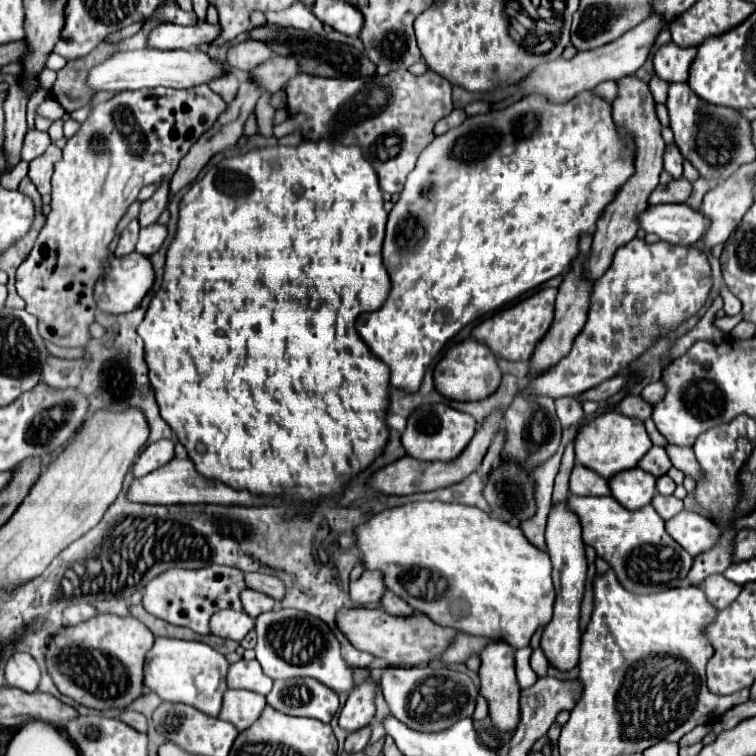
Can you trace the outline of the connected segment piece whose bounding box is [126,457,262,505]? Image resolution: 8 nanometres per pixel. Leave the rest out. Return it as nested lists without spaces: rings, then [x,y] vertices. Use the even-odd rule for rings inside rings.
[[[174,457],[172,461],[168,461],[164,467],[148,473],[146,477],[134,479],[126,491],[126,499],[128,501],[136,501],[136,503],[150,503],[150,505],[178,505],[178,503],[222,503],[222,505],[258,505],[262,501],[262,497],[254,497],[248,491],[234,491],[228,485],[220,483],[220,481],[212,481],[206,479],[204,475],[200,475],[192,461],[186,459],[178,459]]]

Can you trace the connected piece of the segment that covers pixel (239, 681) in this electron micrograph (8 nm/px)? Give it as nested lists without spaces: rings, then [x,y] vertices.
[[[240,659],[228,667],[228,677],[226,677],[228,689],[248,689],[260,695],[268,695],[272,689],[272,679],[264,675],[260,669],[260,663]]]

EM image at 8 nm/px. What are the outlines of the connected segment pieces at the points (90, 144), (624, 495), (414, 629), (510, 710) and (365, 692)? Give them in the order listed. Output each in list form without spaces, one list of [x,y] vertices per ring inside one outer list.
[[[208,85],[194,89],[138,89],[116,95],[114,99],[94,107],[78,133],[68,139],[62,161],[56,163],[52,177],[52,201],[46,223],[16,273],[18,295],[26,301],[26,311],[38,319],[38,331],[44,341],[58,347],[84,347],[90,343],[90,325],[96,317],[94,285],[102,277],[110,259],[110,241],[116,235],[118,221],[138,199],[142,187],[170,179],[180,159],[190,147],[216,123],[226,103]]]
[[[638,467],[616,473],[616,477],[608,479],[608,485],[612,497],[626,509],[640,509],[648,505],[656,493],[656,477]]]
[[[340,609],[336,613],[336,625],[346,635],[346,639],[360,651],[366,651],[388,665],[424,665],[430,659],[444,653],[456,635],[454,629],[436,625],[424,613],[414,613],[412,617],[392,617],[384,609]]]
[[[492,643],[482,655],[480,665],[480,695],[488,701],[488,715],[498,733],[514,731],[520,723],[520,687],[514,675],[514,649],[508,643]]]
[[[366,677],[360,685],[356,685],[350,691],[350,697],[348,697],[348,701],[338,717],[338,723],[342,729],[352,733],[356,729],[370,725],[370,721],[376,715],[376,691],[378,691],[378,687],[380,687],[380,683],[374,677]]]

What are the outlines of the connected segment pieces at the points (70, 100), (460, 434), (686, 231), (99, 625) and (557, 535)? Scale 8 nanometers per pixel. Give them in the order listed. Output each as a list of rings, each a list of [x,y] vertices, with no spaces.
[[[100,43],[90,55],[76,59],[76,61],[68,61],[66,67],[58,71],[58,79],[52,87],[54,99],[68,113],[72,113],[80,107],[86,107],[92,101],[92,97],[96,95],[96,91],[90,89],[86,83],[90,69],[100,65],[108,57],[112,57],[116,51],[118,51],[116,43]]]
[[[422,405],[410,413],[406,431],[402,433],[402,445],[406,453],[420,461],[450,461],[462,453],[462,449],[470,443],[476,433],[476,419],[468,413],[456,411],[450,405]]]
[[[686,203],[654,205],[640,215],[640,227],[646,233],[656,233],[662,241],[672,245],[694,245],[708,231],[708,221],[702,211]]]
[[[94,615],[88,621],[64,627],[46,651],[46,669],[58,691],[92,709],[126,709],[142,695],[144,653],[152,647],[152,631],[134,617]]]
[[[566,503],[552,507],[546,527],[546,547],[552,561],[552,581],[556,589],[556,605],[554,605],[554,617],[544,627],[540,649],[544,651],[548,665],[556,671],[570,671],[578,665],[580,655],[580,603],[584,597],[584,585],[586,585],[586,553],[582,543],[582,527],[578,523],[578,517],[568,511]]]

